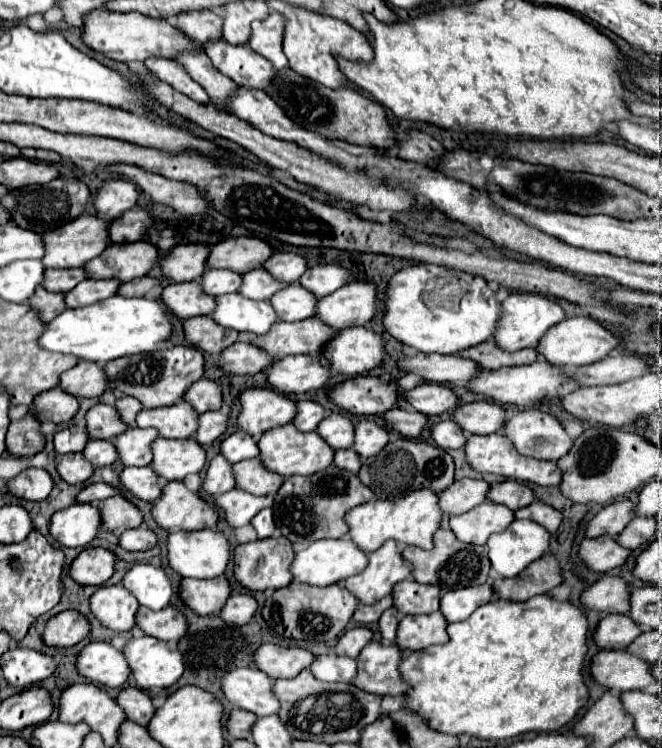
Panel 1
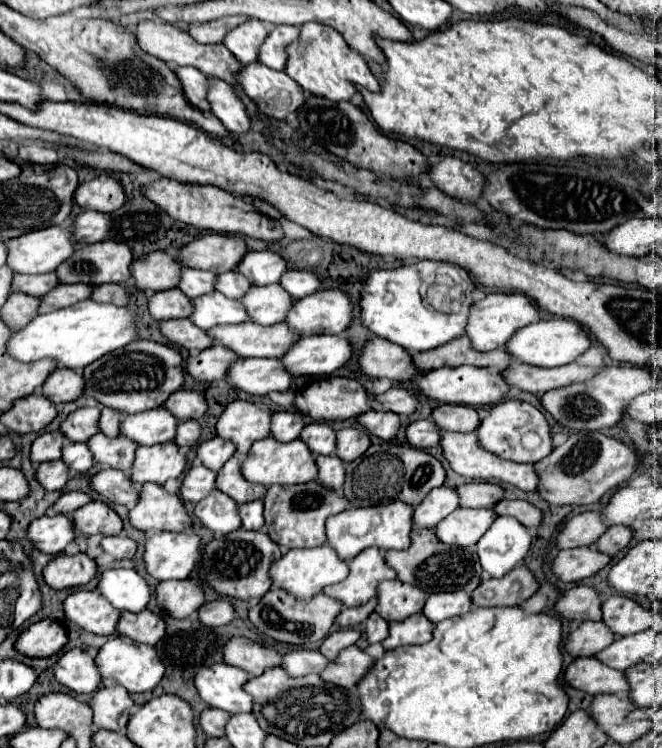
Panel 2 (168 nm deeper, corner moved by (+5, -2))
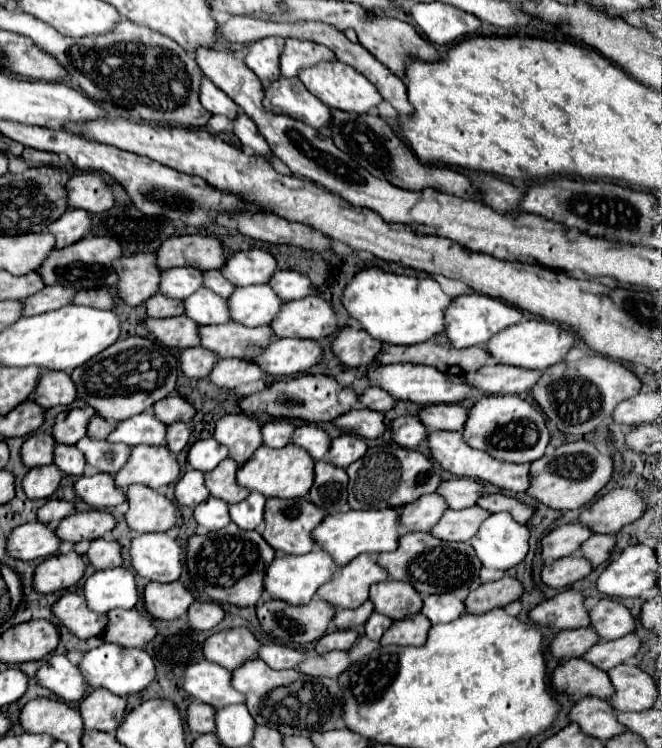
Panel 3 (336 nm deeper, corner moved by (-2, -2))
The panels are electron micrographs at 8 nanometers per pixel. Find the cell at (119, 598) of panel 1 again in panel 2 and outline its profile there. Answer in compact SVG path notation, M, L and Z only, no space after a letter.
M73 591L63 601L63 611L69 621L95 635L113 635L119 611L97 591Z

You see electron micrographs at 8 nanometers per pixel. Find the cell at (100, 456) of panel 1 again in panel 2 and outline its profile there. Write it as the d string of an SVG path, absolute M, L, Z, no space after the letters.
M87 443L63 445L63 457L61 459L67 463L67 467L71 471L77 471L77 473L85 473L93 465L93 455L89 455Z

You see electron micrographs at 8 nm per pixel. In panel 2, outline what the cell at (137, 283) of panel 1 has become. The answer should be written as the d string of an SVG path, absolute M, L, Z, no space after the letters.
M97 285L91 291L91 297L95 303L113 303L117 307L127 305L127 291L123 289L123 285Z

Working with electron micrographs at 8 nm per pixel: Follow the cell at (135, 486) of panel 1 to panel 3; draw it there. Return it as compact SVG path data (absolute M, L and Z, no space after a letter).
M98 473L92 477L86 477L86 475L80 477L74 489L76 489L76 495L82 497L94 509L108 509L126 501L126 493L120 487L116 487L114 477L104 473Z

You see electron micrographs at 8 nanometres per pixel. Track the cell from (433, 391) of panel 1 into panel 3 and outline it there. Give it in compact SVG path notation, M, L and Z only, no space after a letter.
M368 387L362 395L360 395L360 403L362 407L368 407L368 409L374 409L374 411L390 411L396 407L396 397L388 395L388 391L382 391L380 387Z

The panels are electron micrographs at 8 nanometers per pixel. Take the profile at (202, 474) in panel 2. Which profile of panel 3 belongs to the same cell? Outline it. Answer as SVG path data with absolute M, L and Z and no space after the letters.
M188 469L182 475L182 479L176 483L174 495L180 505L196 507L196 505L204 503L210 495L210 491L204 487L204 473L200 473L196 469Z

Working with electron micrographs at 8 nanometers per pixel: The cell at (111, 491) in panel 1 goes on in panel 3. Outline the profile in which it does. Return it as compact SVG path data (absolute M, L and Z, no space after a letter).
M50 499L44 507L38 509L38 521L42 523L60 523L64 517L74 513L74 503L64 501L64 499Z

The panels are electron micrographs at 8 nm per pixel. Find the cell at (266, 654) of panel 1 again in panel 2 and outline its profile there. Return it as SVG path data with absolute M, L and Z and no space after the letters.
M231 637L223 645L223 659L227 665L239 667L249 675L261 675L265 667L273 667L273 665L277 667L277 659L281 659L281 655L251 639Z

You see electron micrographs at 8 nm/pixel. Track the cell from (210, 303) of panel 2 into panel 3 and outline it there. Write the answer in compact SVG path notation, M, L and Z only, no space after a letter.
M206 287L184 299L184 305L186 315L194 319L198 325L220 325L232 319L228 311L228 301L216 295L214 291L208 291Z

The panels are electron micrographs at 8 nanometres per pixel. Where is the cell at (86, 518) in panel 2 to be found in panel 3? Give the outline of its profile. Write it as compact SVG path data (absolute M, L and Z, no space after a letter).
M90 509L82 513L72 513L60 521L56 533L62 541L78 543L82 539L106 537L116 527L116 519L108 511Z

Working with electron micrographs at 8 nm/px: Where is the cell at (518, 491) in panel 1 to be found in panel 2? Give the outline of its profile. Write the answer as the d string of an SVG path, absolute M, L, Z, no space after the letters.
M463 483L455 487L461 507L487 507L503 499L503 489L495 483Z

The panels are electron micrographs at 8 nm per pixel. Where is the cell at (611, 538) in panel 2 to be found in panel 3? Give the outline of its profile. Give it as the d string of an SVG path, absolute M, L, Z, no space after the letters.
M596 533L580 547L580 551L594 567L598 567L600 563L604 563L610 557L614 547L616 547L616 535L600 535L600 533Z

